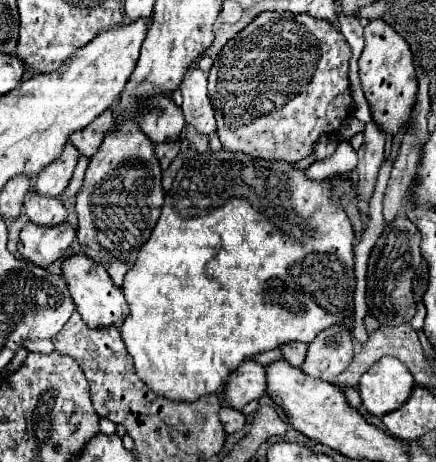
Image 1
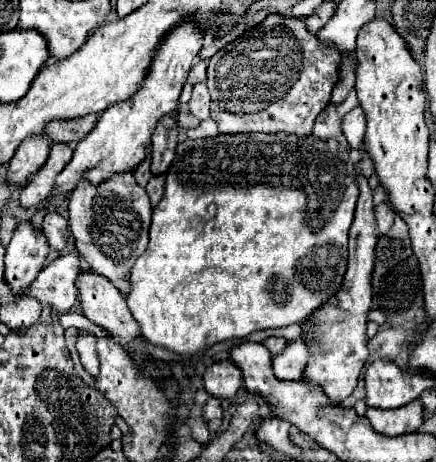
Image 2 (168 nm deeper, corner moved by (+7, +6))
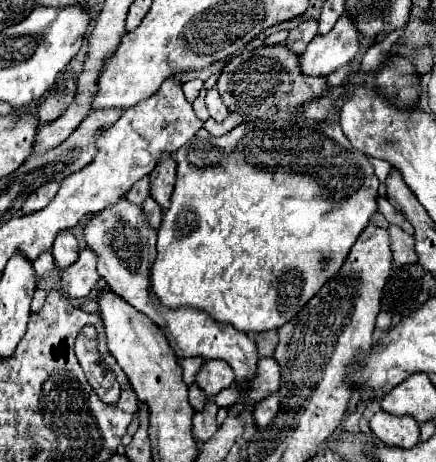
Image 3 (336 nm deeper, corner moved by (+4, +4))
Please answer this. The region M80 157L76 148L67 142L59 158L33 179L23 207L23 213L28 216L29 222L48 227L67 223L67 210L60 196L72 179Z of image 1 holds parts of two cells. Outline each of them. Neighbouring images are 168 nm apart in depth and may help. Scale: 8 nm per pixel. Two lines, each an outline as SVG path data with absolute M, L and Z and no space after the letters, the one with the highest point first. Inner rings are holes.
M67 142L63 153L33 179L31 190L39 196L60 197L72 179L81 154Z
M32 190L26 193L23 213L28 216L29 222L40 226L58 226L67 223L66 211L60 197L39 196Z

